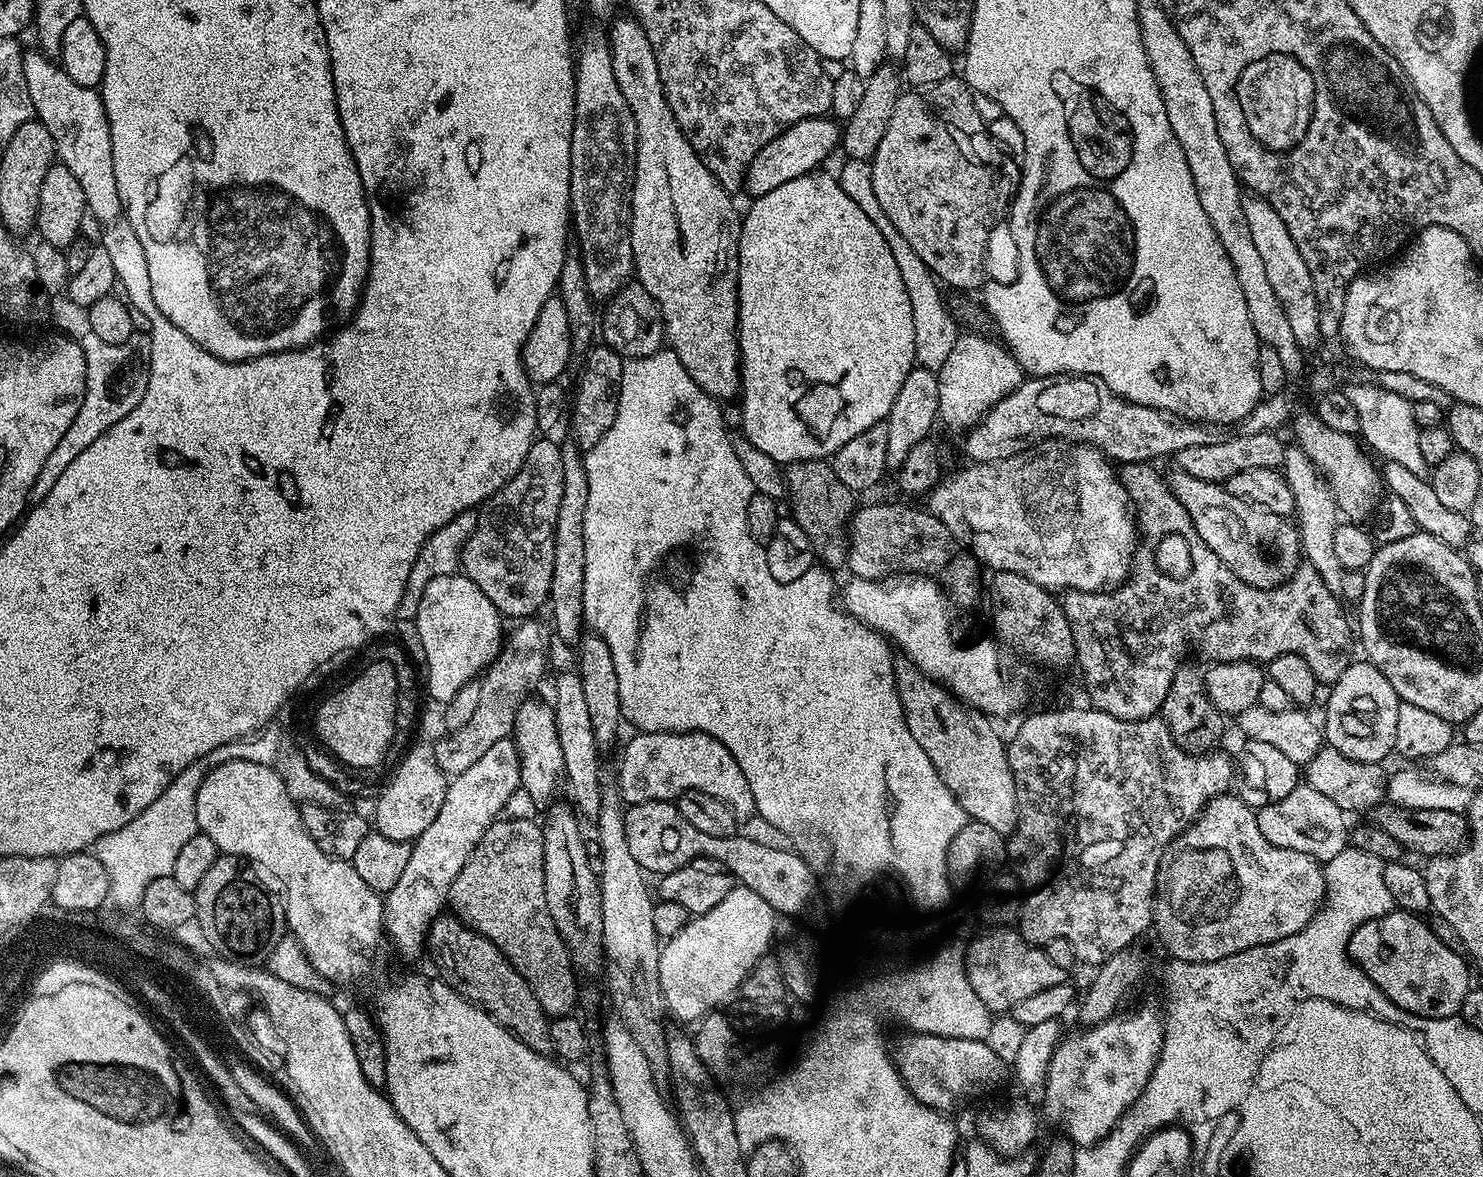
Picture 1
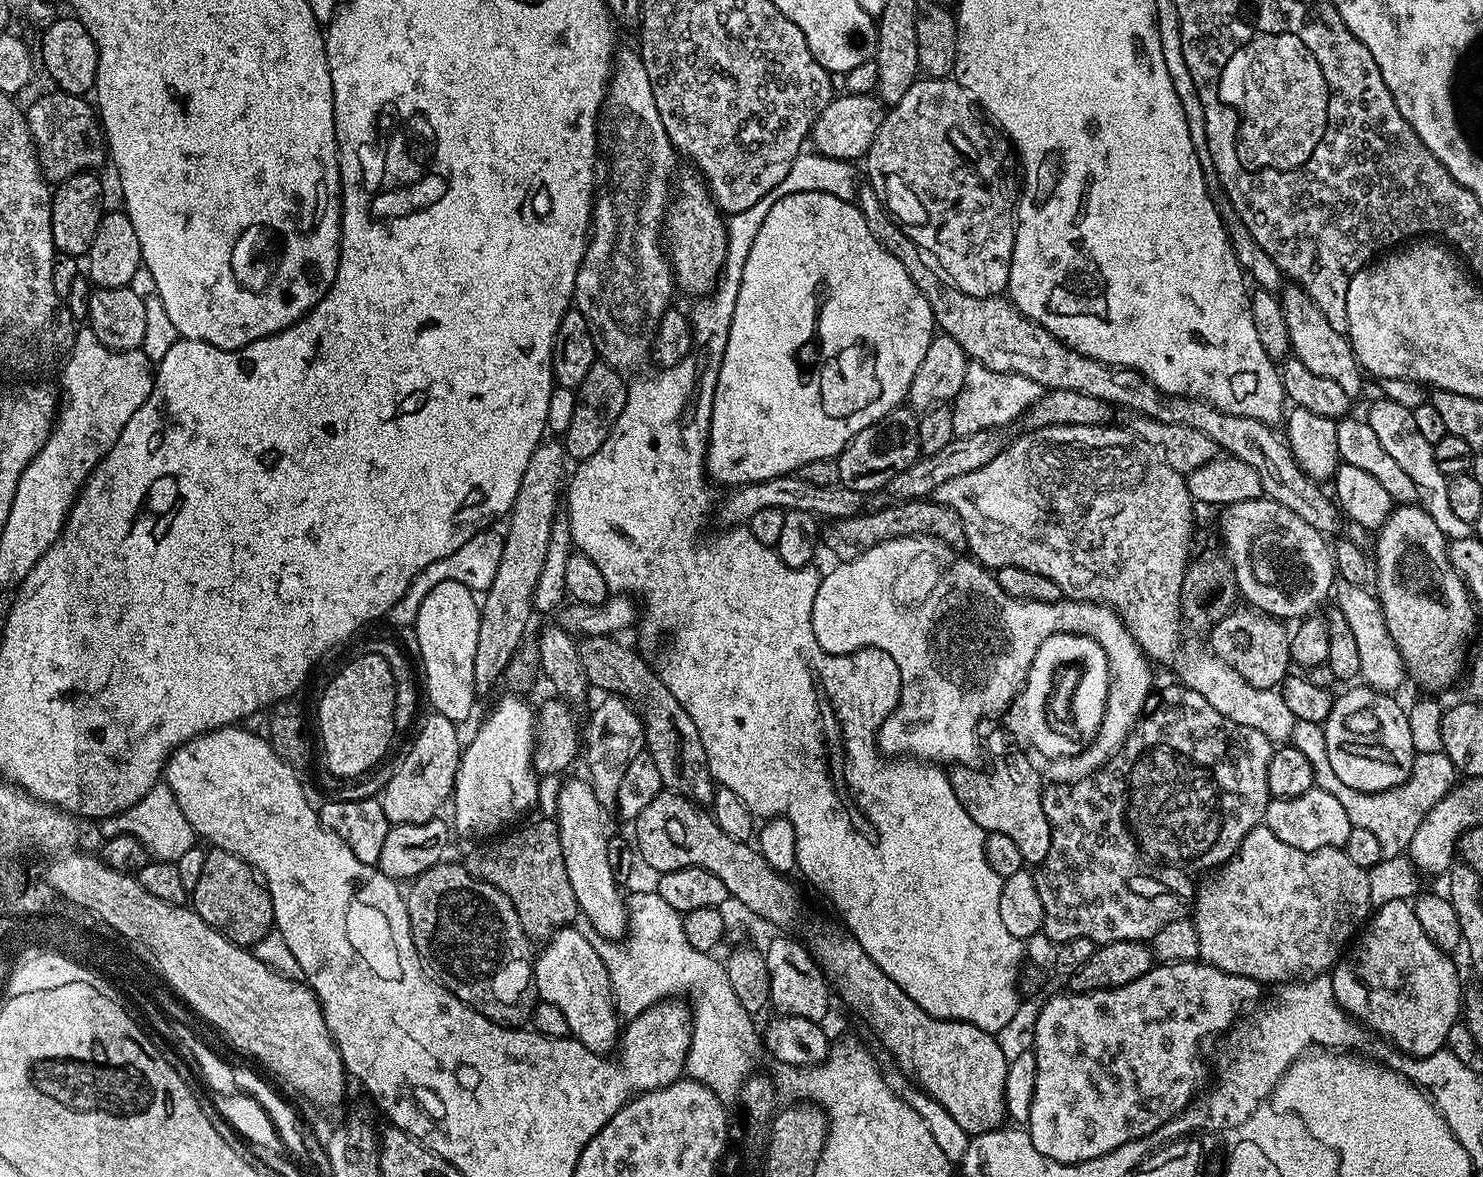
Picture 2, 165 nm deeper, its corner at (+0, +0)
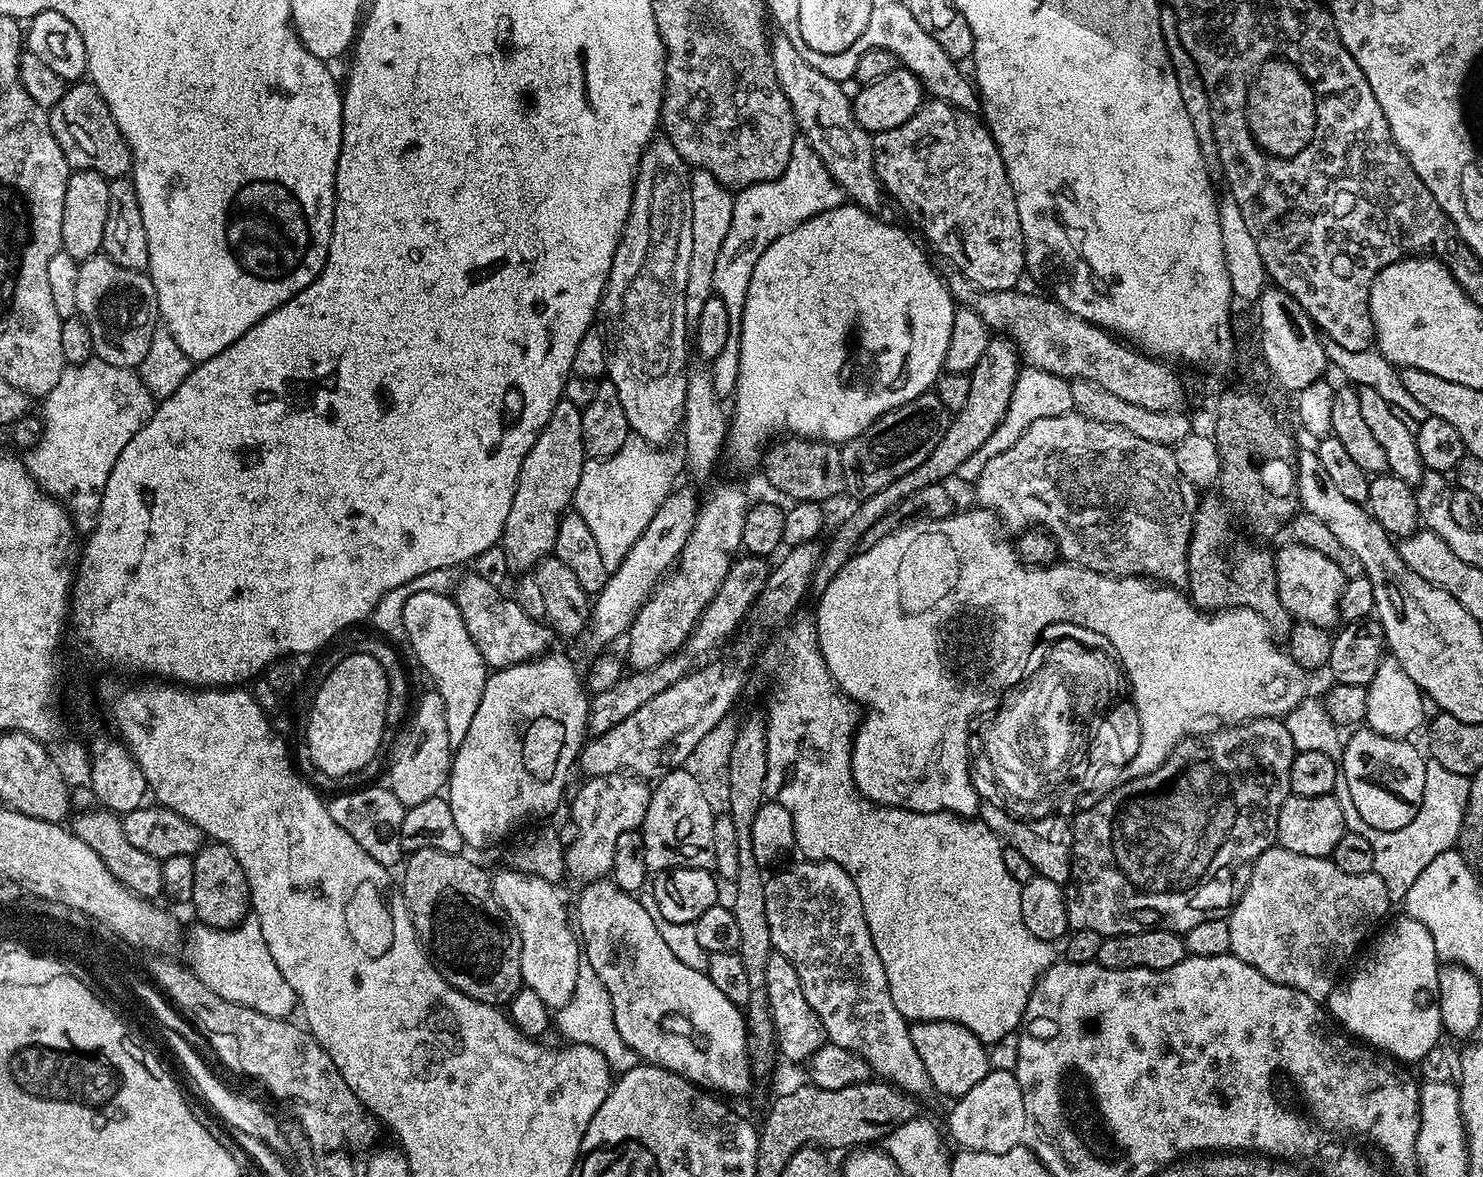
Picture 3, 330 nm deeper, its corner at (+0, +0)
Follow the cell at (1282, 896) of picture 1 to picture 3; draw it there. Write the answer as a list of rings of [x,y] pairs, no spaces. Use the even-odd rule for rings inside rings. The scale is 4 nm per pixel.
[[[1269,846],[1258,862],[1254,862],[1246,890],[1227,913],[1231,955],[1254,966],[1258,974],[1266,974],[1266,978],[1274,982],[1290,986],[1312,1000],[1324,1002],[1341,979],[1344,963],[1361,951],[1362,945],[1369,939],[1368,931],[1387,914],[1388,907],[1386,882],[1382,882],[1375,872],[1345,874],[1327,856],[1294,854],[1294,850]]]

